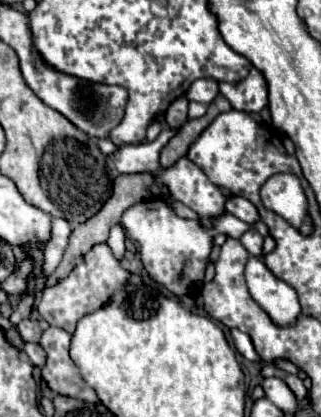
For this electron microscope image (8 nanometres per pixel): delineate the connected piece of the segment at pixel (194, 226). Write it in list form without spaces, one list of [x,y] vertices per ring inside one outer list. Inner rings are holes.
[[[149,198],[143,200],[131,208],[125,210],[121,226],[125,228],[127,236],[137,242],[139,246],[139,256],[153,280],[163,284],[169,292],[173,294],[197,294],[197,290],[203,284],[203,272],[205,272],[205,262],[209,256],[209,250],[213,246],[213,236],[219,232],[225,232],[233,238],[241,238],[243,232],[249,230],[245,222],[239,218],[231,216],[225,212],[217,226],[213,230],[201,228],[197,220],[187,220],[175,216],[175,212],[169,208],[169,204],[163,198]]]

